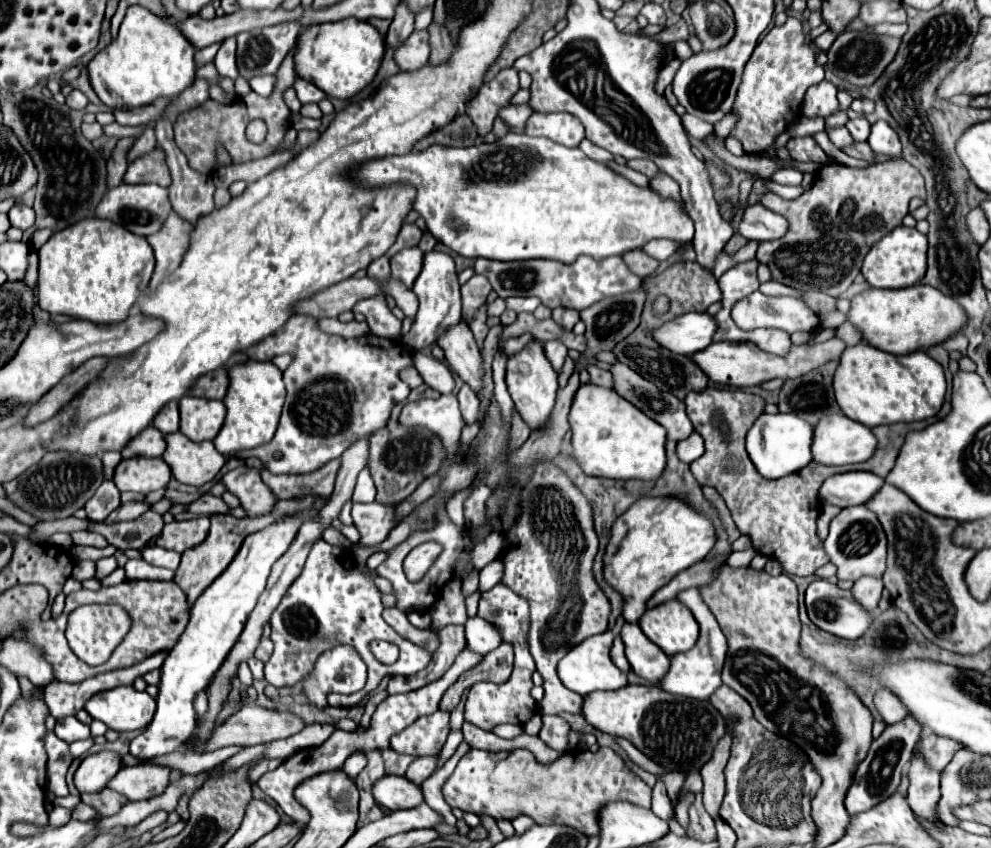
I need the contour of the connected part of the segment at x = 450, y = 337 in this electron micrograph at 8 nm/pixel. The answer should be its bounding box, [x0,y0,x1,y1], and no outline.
[436,320,482,392]

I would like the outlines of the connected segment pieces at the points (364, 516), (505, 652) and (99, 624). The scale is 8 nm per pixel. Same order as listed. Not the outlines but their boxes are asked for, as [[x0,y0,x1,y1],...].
[[352,502,396,548],[440,642,514,710],[66,604,130,664]]

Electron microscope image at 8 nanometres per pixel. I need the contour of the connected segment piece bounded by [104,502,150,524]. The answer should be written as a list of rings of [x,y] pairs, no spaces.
[[[128,502],[118,506],[106,520],[104,524],[118,524],[118,522],[126,522],[126,520],[136,520],[138,516],[142,516],[146,510],[150,508],[150,504],[146,502]]]

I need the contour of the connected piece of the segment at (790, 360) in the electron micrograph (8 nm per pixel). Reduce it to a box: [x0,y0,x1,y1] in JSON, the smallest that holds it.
[692,338,846,388]

